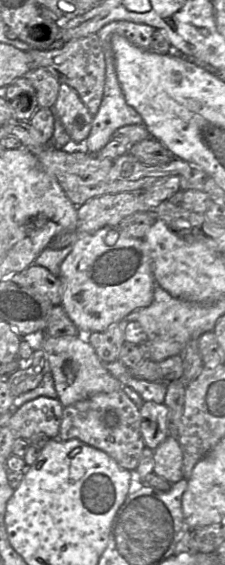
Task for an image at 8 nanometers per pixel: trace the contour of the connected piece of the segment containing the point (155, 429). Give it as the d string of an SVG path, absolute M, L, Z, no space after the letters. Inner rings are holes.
M144 402L140 415L140 431L145 447L154 450L169 435L167 407L163 403Z

